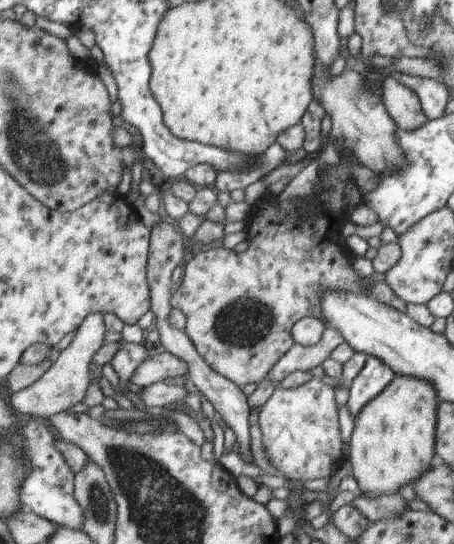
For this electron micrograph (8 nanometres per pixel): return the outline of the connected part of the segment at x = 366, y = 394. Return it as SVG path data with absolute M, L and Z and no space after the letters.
M367 356L362 370L347 383L346 387L345 405L353 422L367 402L386 389L394 377L395 374L388 365L376 357Z

